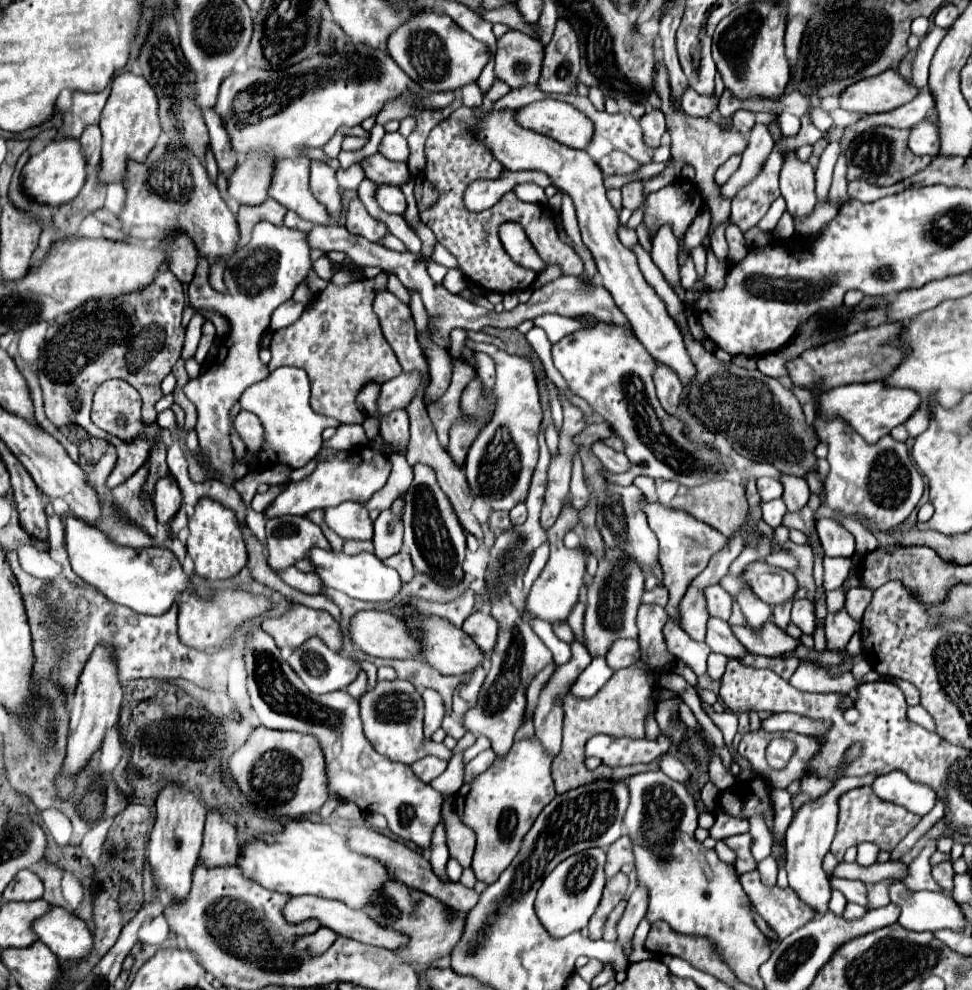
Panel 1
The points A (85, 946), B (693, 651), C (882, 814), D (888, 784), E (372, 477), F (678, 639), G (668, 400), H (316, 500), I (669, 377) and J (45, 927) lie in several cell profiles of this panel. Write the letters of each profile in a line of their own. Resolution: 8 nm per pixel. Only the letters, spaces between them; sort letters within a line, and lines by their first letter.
A J
B F
C
D
E H
G I

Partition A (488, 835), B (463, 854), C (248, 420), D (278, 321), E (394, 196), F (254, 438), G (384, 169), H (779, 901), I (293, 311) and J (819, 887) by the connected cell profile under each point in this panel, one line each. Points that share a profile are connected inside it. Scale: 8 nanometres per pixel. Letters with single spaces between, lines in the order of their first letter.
A
B
C F
D I
E
G
H
J

